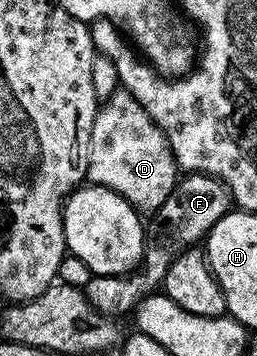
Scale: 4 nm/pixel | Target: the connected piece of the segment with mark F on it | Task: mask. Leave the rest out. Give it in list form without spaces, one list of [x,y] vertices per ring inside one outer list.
[[[185,173],[179,179],[170,192],[166,204],[155,211],[145,225],[145,241],[143,260],[140,270],[127,275],[100,274],[91,275],[87,284],[83,285],[83,291],[93,307],[103,314],[120,318],[121,315],[131,313],[137,303],[146,294],[155,293],[162,285],[170,264],[176,259],[176,255],[183,254],[196,241],[203,239],[209,230],[222,220],[233,209],[232,194],[228,191],[228,185],[220,178],[209,174]]]

